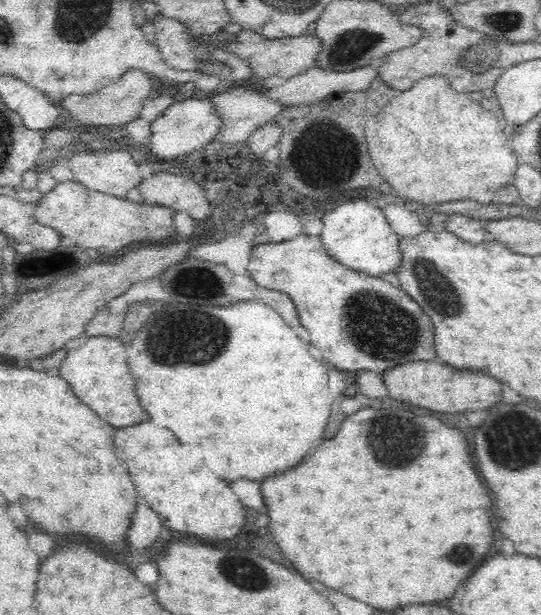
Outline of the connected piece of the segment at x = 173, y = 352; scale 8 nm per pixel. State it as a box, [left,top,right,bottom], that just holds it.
[126,300,332,481]

